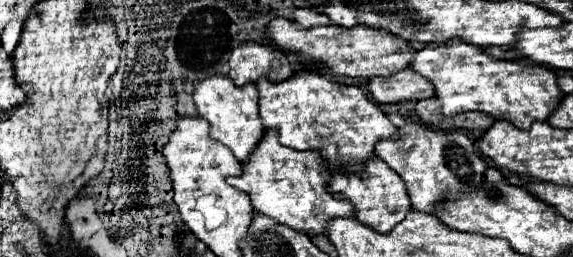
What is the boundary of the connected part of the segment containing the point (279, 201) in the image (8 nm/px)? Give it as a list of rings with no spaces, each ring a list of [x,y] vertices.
[[[265,130],[257,148],[253,148],[253,156],[249,156],[249,160],[241,164],[241,168],[241,176],[227,178],[227,184],[247,192],[257,212],[297,232],[323,234],[329,220],[339,216],[355,216],[353,204],[349,204],[347,200],[337,200],[327,190],[329,172],[325,172],[321,156],[317,156],[317,152],[297,152],[293,148],[281,146],[277,142],[277,132],[273,130]]]

